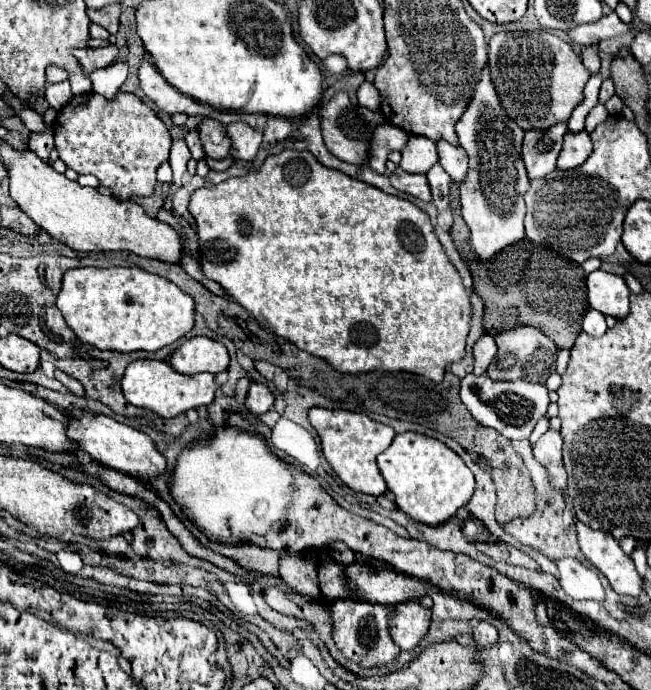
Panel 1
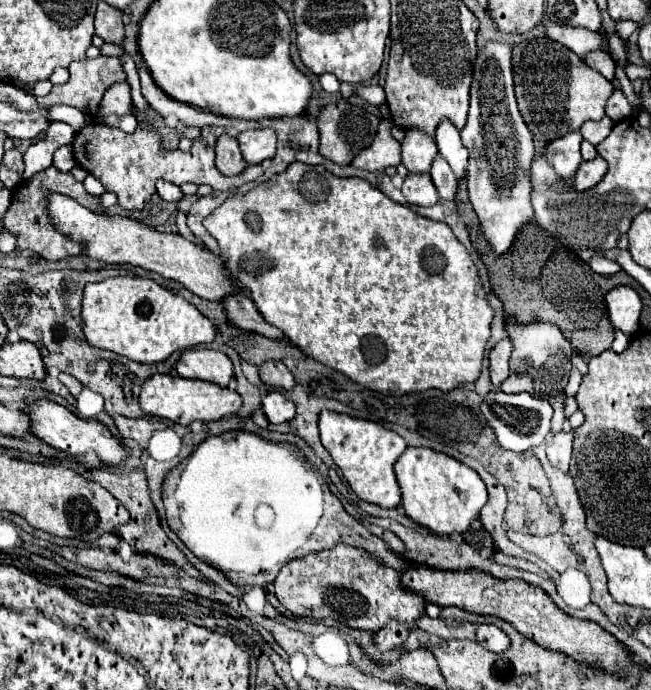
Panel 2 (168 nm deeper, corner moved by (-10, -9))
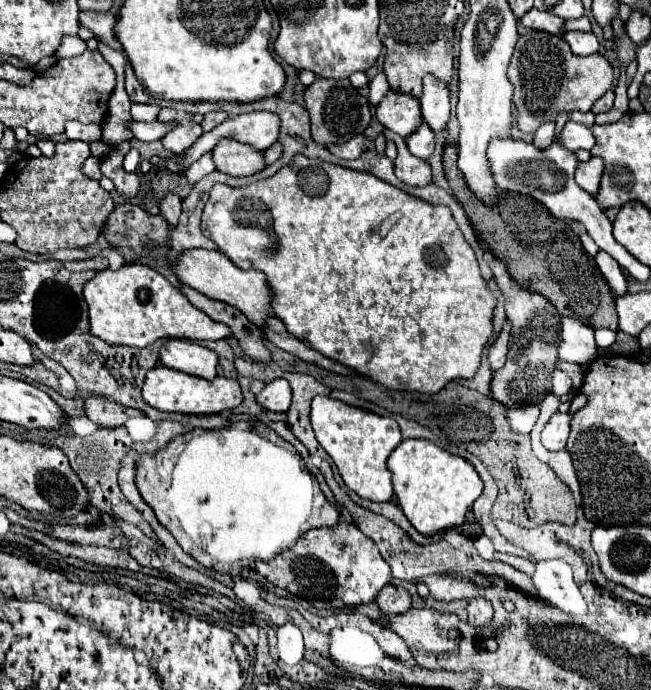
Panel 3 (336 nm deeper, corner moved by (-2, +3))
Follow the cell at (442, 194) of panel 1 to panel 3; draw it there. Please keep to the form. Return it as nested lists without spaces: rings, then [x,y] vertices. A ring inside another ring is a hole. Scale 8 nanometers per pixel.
[[[422,122],[422,126],[418,128],[418,132],[414,132],[406,140],[406,146],[408,146],[408,150],[414,156],[418,156],[418,158],[422,158],[422,160],[428,162],[432,158],[432,154],[434,154],[434,132]]]

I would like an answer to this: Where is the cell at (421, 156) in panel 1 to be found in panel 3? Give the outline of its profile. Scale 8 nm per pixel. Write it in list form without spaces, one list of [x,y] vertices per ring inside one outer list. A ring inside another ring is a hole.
[[[390,90],[378,104],[376,116],[388,130],[396,132],[402,140],[408,140],[418,130],[418,124],[422,124],[420,102],[414,96],[404,96],[394,90]]]

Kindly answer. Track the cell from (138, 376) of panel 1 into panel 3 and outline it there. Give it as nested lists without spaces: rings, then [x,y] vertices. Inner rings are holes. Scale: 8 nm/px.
[[[162,364],[154,366],[144,380],[142,398],[150,406],[164,412],[180,412],[180,414],[218,414],[226,408],[236,408],[242,402],[240,384],[226,376],[216,376],[214,380],[190,376],[186,372],[168,370]]]

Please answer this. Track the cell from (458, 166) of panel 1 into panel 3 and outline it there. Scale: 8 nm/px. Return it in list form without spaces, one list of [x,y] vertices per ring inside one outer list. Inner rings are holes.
[[[434,76],[424,78],[424,92],[420,98],[422,118],[436,132],[442,134],[450,120],[450,94],[446,86]]]

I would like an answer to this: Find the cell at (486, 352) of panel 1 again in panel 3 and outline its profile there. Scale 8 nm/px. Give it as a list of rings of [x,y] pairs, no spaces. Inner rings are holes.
[[[504,324],[498,338],[494,340],[494,344],[488,350],[488,362],[490,362],[492,370],[500,370],[504,366],[506,352],[508,352],[508,334],[510,334],[510,324]]]

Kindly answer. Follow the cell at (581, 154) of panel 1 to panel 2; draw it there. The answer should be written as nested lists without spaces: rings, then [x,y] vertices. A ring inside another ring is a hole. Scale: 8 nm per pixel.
[[[600,156],[596,160],[582,162],[578,172],[576,172],[576,176],[574,176],[576,190],[590,190],[590,188],[594,188],[604,178],[606,170],[608,170],[608,164]]]

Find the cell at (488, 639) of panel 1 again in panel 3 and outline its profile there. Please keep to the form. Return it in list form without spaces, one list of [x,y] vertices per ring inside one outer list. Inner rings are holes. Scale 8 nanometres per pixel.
[[[476,598],[476,600],[470,600],[468,602],[468,622],[470,626],[474,628],[484,628],[486,624],[490,624],[492,616],[494,616],[494,610],[492,610],[492,604],[484,598]]]

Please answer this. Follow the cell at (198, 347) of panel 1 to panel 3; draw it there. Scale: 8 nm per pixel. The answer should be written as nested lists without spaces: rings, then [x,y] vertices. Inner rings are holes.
[[[168,340],[160,350],[160,362],[168,368],[206,380],[212,380],[218,374],[218,354],[188,340]]]

